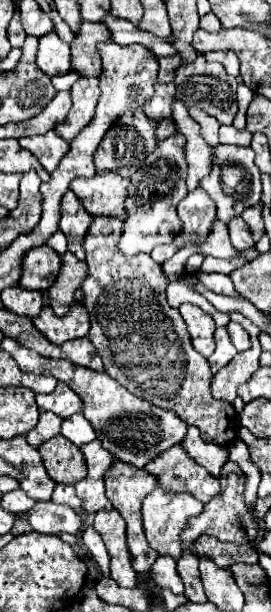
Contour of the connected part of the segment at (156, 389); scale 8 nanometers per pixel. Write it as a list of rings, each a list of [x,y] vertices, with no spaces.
[[[94,219],[84,237],[88,277],[82,285],[82,301],[92,321],[90,343],[98,349],[106,373],[132,395],[174,411],[188,425],[196,425],[204,441],[218,445],[230,443],[238,435],[238,413],[228,401],[212,399],[210,365],[192,347],[190,333],[178,309],[166,301],[168,275],[146,253],[124,257],[118,249],[120,235],[122,221]]]

